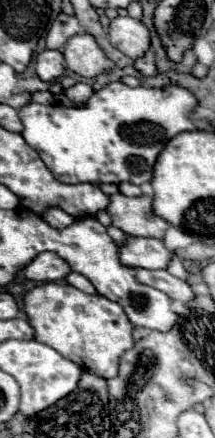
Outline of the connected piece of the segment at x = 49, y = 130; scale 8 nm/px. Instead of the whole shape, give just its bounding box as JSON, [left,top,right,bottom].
[19,81,197,185]

